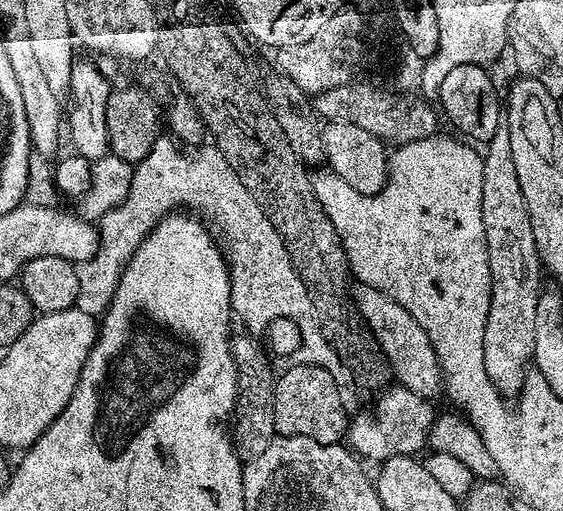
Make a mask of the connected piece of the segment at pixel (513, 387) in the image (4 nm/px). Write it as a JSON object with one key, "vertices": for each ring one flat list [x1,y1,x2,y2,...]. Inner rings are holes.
{"vertices":[[502,126,498,129,494,138,487,141,486,148,488,152,483,153,482,166,482,226,486,230,486,254,490,258,492,293,484,331,484,372,501,396,516,398,520,395,520,389,524,387,524,378,533,359,532,343,536,337,536,311,542,295,540,289,542,265,534,242,534,226,530,226,528,203,518,182,518,172,514,170,507,127]]}

